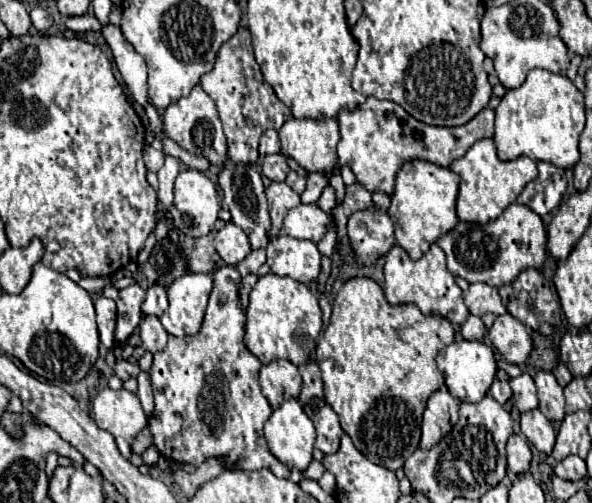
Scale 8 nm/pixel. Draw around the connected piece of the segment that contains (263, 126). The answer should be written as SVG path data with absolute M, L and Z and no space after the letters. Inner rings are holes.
M240 26L238 32L222 44L218 50L214 68L200 78L204 92L216 102L224 134L228 140L228 156L236 164L256 164L258 162L258 140L260 136L274 128L280 130L282 124L290 118L290 110L278 100L272 86L264 80L260 66L254 60L252 40L248 28Z

